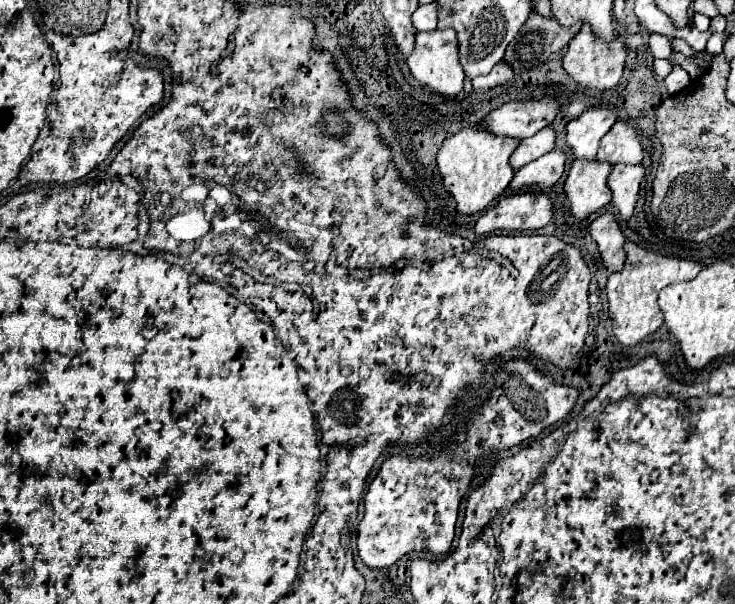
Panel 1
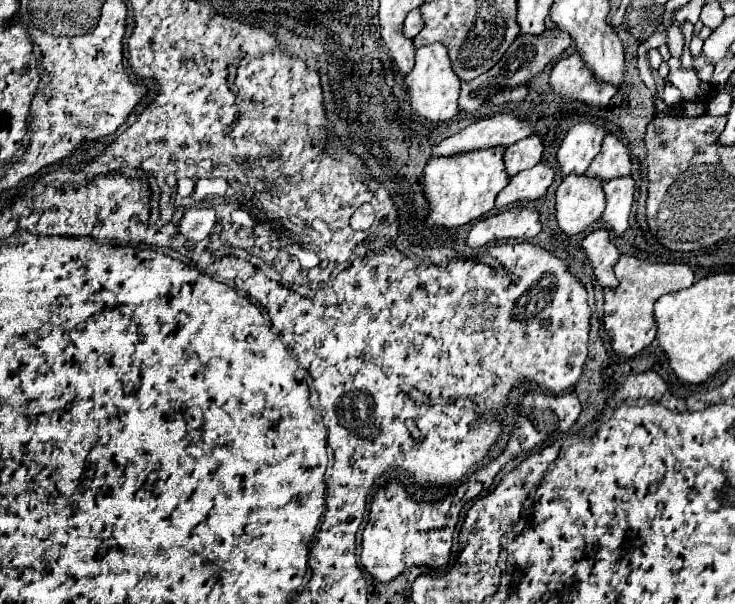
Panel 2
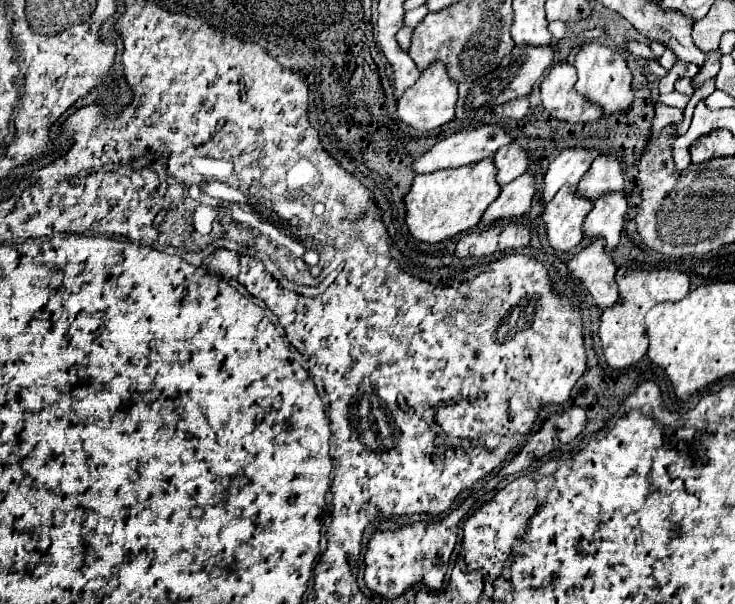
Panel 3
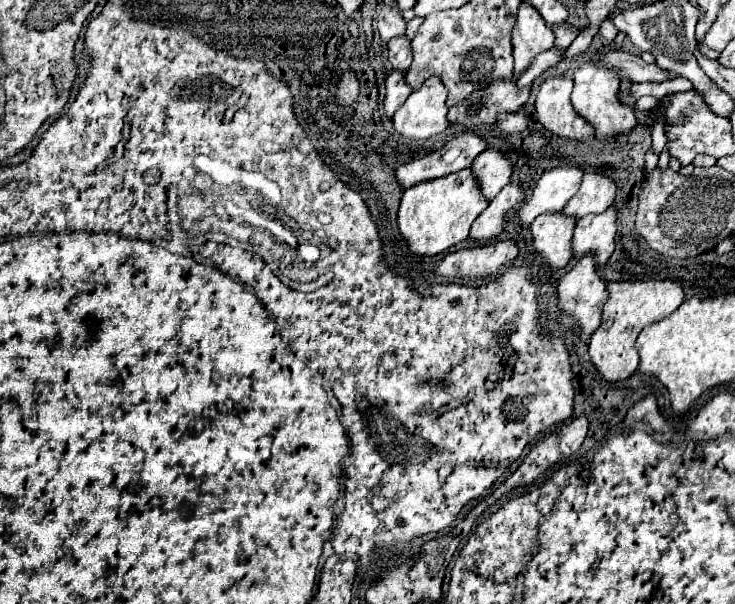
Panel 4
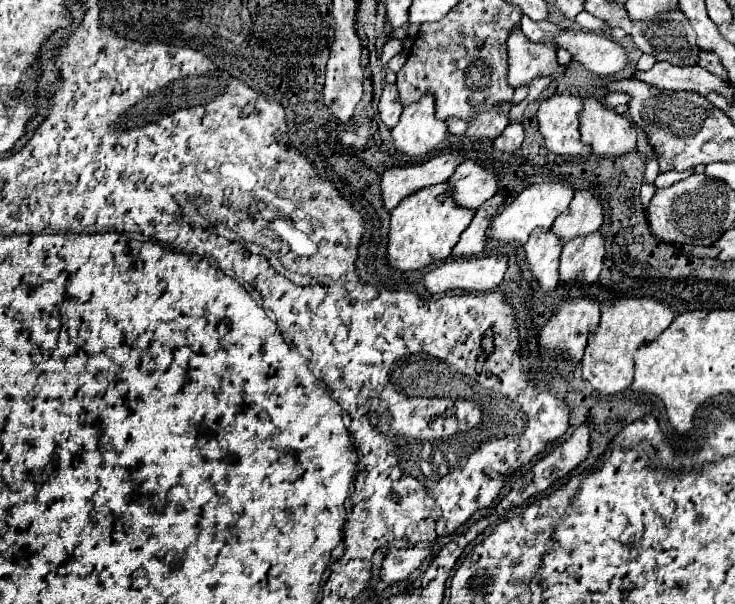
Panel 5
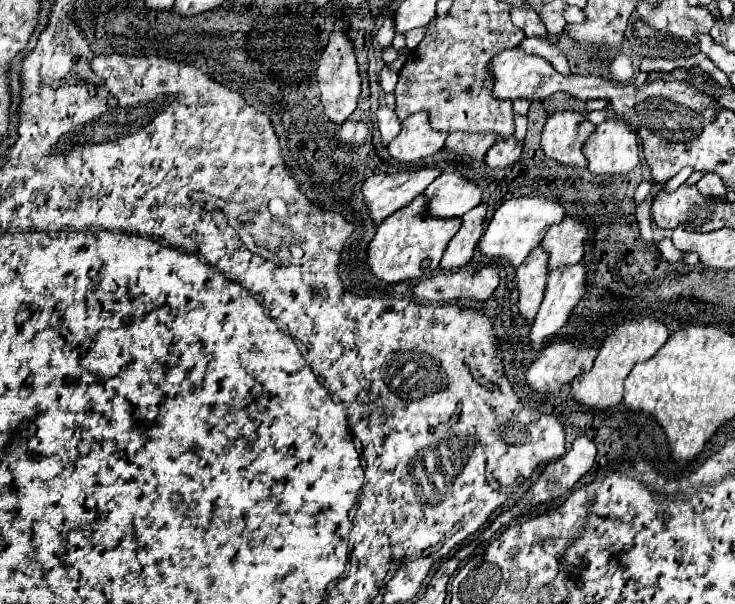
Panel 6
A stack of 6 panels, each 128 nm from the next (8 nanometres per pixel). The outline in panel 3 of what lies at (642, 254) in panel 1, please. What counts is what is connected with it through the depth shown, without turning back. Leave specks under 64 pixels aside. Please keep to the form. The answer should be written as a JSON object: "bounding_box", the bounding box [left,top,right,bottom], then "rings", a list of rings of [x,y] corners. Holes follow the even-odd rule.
{"bounding_box":[600,267,690,370],"rings":[[[620,267],[616,271],[616,284],[618,284],[618,302],[604,310],[600,316],[600,342],[604,350],[606,364],[612,370],[626,370],[634,366],[648,348],[648,338],[644,336],[644,316],[646,312],[666,300],[680,300],[688,294],[690,290],[690,278],[684,272],[667,268],[659,270],[644,270],[641,268]]]}

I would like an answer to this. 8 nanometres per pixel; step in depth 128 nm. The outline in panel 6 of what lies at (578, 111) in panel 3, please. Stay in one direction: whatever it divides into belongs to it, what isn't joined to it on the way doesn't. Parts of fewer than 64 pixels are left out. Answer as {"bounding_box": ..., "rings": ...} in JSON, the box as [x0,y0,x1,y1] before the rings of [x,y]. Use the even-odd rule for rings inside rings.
{"bounding_box":[542,112,596,168],"rings":[[[558,112],[548,116],[542,132],[544,154],[560,164],[572,168],[586,168],[586,158],[582,154],[582,144],[596,130],[584,114],[578,112]]]}

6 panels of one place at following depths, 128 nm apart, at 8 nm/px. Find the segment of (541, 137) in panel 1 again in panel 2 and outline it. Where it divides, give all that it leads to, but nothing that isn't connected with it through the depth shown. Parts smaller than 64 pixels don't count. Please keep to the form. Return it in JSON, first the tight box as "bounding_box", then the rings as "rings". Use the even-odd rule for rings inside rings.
{"bounding_box":[504,136,544,178],"rings":[[[530,136],[530,138],[524,138],[524,140],[508,146],[504,152],[504,166],[506,166],[508,178],[516,176],[522,170],[536,166],[542,158],[542,150],[544,150],[544,146],[538,136]]]}

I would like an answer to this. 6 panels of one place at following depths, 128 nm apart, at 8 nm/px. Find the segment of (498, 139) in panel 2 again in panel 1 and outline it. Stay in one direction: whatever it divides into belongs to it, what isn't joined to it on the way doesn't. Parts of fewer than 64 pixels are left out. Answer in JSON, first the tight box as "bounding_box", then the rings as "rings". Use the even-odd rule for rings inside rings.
{"bounding_box":[480,98,560,140],"rings":[[[554,98],[508,102],[480,120],[480,128],[492,132],[494,136],[524,140],[548,126],[554,120],[558,108],[560,104]]]}

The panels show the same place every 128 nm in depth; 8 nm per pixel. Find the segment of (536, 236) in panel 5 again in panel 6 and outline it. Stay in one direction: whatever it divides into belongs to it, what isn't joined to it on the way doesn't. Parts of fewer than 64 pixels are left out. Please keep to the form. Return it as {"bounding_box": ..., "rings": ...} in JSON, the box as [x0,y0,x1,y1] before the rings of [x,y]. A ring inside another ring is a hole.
{"bounding_box":[516,246,548,324],"rings":[[[538,246],[528,254],[528,258],[516,270],[516,282],[520,292],[518,314],[526,324],[534,322],[534,316],[542,302],[542,294],[548,278],[546,260],[548,260],[548,254]]]}

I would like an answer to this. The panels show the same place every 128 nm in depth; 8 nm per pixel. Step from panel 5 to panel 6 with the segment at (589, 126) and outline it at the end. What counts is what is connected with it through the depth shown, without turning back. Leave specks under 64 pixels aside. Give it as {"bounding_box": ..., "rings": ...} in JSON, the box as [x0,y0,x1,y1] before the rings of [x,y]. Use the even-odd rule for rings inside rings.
{"bounding_box":[582,118,638,176],"rings":[[[608,118],[596,126],[596,132],[582,148],[592,174],[626,176],[638,164],[638,136],[624,120]]]}

